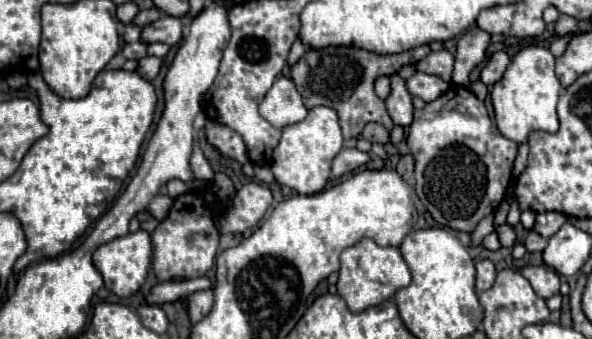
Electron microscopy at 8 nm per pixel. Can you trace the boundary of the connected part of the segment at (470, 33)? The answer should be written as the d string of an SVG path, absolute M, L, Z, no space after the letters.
M471 26L457 42L457 54L455 54L455 70L453 70L453 84L469 86L469 72L487 56L491 36Z

